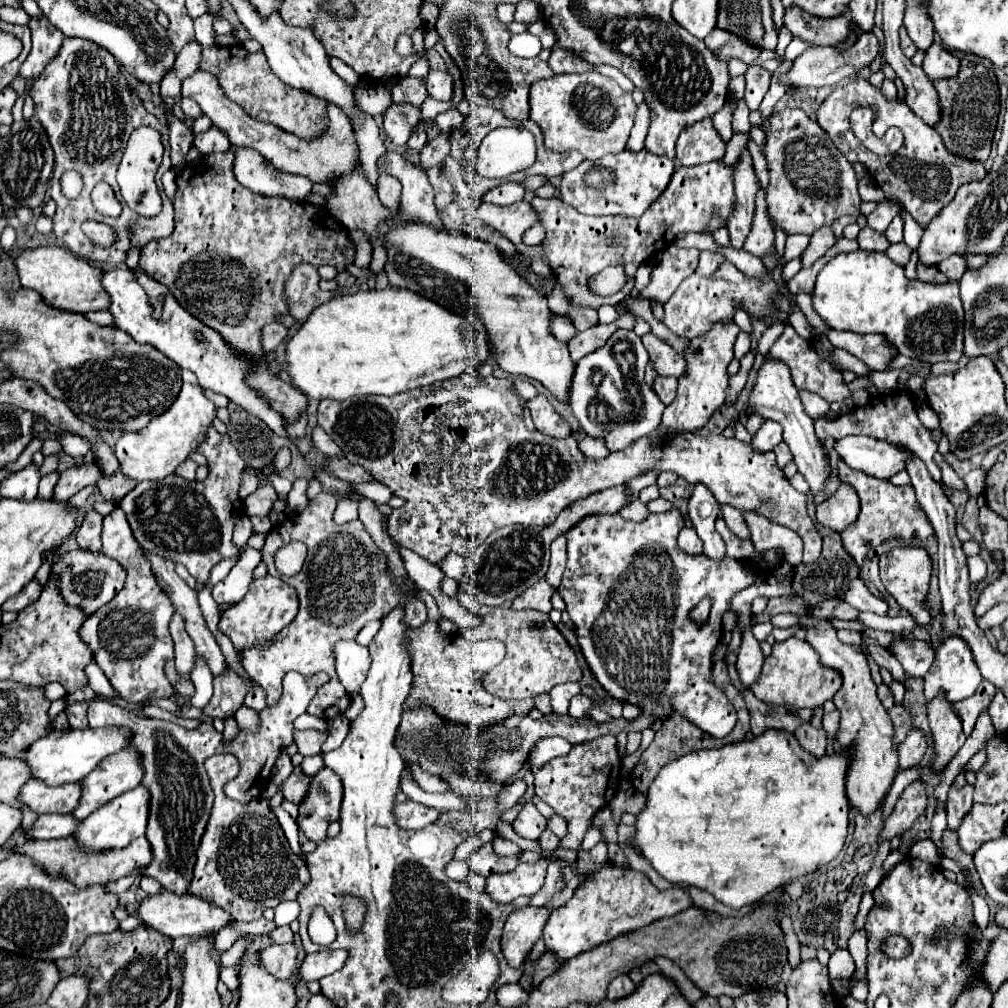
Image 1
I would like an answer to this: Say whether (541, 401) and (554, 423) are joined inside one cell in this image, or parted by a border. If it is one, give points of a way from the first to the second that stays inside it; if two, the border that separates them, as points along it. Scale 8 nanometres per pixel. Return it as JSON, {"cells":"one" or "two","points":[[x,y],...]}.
{"cells":"one","points":[[546,413]]}

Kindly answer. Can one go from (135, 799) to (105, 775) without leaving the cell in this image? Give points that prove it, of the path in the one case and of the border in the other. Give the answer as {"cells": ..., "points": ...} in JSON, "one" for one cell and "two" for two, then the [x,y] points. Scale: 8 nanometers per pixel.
{"cells":"two","points":[[90,814],[97,812],[98,808],[102,808],[104,804],[113,800],[116,796],[120,796],[120,794],[129,792],[141,785]]}

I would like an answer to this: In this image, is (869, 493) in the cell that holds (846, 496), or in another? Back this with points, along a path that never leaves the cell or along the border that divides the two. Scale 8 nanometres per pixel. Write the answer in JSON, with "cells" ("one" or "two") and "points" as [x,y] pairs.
{"cells":"two","points":[[841,534],[848,526],[854,525],[854,522],[858,520],[861,508],[859,495],[857,495],[854,487],[842,483]]}

